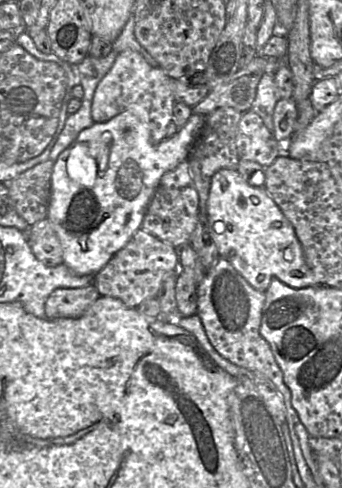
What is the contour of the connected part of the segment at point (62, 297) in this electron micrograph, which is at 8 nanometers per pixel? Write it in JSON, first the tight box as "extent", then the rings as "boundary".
{"extent":[45,282,100,319],"boundary":[[[94,282],[81,288],[58,288],[45,302],[45,316],[47,319],[80,317],[100,296]]]}

